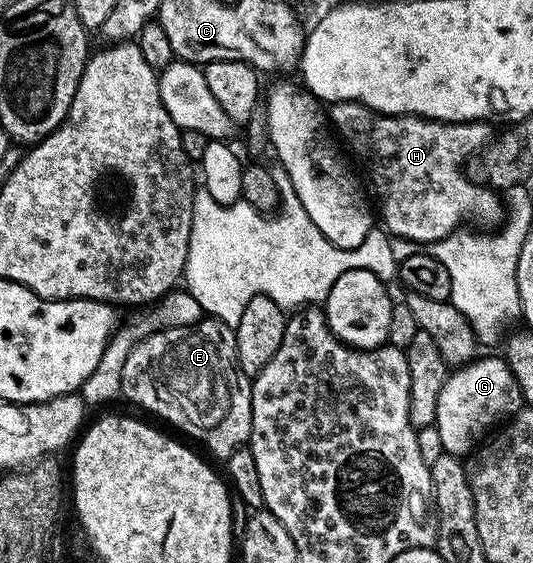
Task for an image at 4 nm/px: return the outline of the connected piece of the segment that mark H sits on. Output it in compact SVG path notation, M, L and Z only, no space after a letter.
M357 100L337 102L330 108L329 122L334 133L340 139L343 137L348 148L367 165L367 174L379 197L377 214L383 217L382 225L387 234L416 244L430 244L455 233L464 224L470 223L467 222L470 218L480 222L483 228L495 228L504 221L504 199L491 187L472 182L465 173L469 159L482 150L492 137L493 130L487 127L490 125L486 121L434 122L432 118L419 118L416 114L380 114Z

